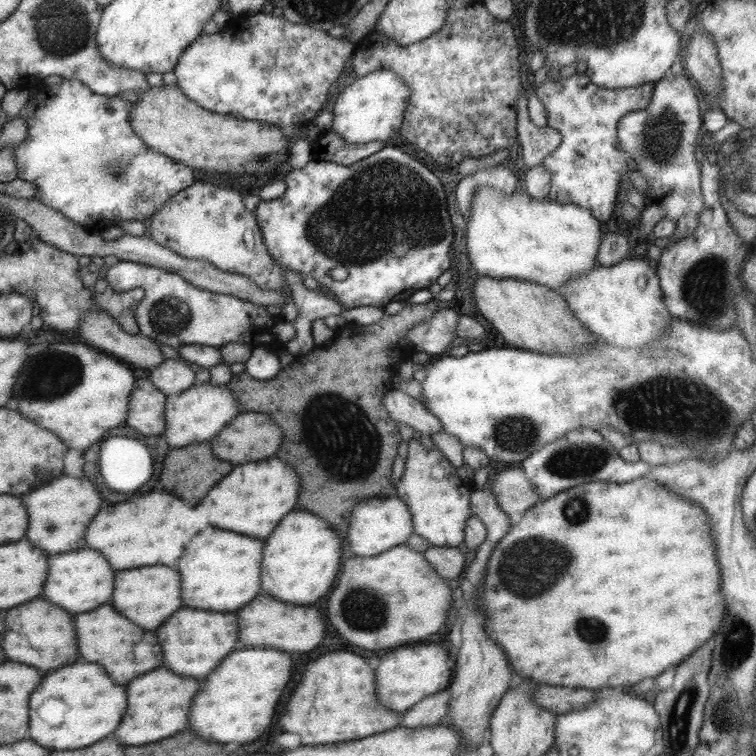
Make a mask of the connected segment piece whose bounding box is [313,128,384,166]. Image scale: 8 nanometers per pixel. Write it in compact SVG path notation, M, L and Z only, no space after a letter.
M332 128L320 132L316 143L313 144L315 159L338 162L344 166L350 166L366 156L372 156L382 148L384 142L348 143Z

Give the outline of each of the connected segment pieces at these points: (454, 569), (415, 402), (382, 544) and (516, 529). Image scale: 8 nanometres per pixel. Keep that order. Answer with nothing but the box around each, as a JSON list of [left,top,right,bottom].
[[423,545,464,580],[384,388,444,436],[346,496,414,556],[480,477,726,690]]

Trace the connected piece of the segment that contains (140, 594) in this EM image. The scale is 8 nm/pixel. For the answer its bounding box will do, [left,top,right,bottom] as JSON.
[114,566,180,630]

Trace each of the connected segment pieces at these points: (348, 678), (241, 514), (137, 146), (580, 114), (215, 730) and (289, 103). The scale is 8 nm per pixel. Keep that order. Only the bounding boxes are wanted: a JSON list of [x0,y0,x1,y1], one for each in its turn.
[[278,652,403,744],[202,456,300,540],[14,78,196,232],[536,75,655,222],[190,648,292,744],[172,12,357,138]]

